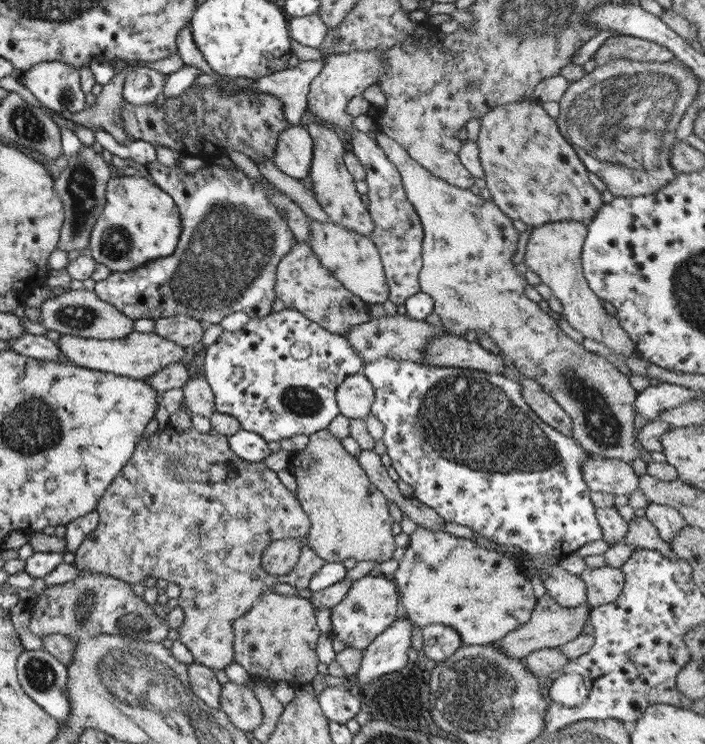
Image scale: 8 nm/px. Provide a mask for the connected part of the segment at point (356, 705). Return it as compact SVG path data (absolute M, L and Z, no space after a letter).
M347 685L338 687L326 687L317 696L320 710L329 722L339 722L345 725L350 719L354 719L360 712L360 702L350 694Z

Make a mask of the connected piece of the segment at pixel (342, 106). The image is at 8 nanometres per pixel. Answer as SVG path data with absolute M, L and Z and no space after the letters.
M378 49L373 51L352 51L349 53L331 53L325 58L321 73L314 78L307 96L307 110L320 118L323 123L339 126L344 132L353 137L356 130L353 124L353 116L346 112L348 101L355 96L377 84L385 73L385 66Z

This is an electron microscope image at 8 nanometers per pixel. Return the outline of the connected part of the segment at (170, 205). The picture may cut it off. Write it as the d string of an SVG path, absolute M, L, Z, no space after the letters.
M112 176L107 183L105 205L91 232L87 253L97 262L106 265L112 273L137 269L144 263L174 254L182 234L182 220L175 201L158 186L140 176Z

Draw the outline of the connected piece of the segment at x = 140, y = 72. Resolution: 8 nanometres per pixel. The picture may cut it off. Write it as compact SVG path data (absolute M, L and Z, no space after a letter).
M142 66L126 75L122 84L122 98L134 106L144 106L155 102L156 97L163 91L166 75Z

